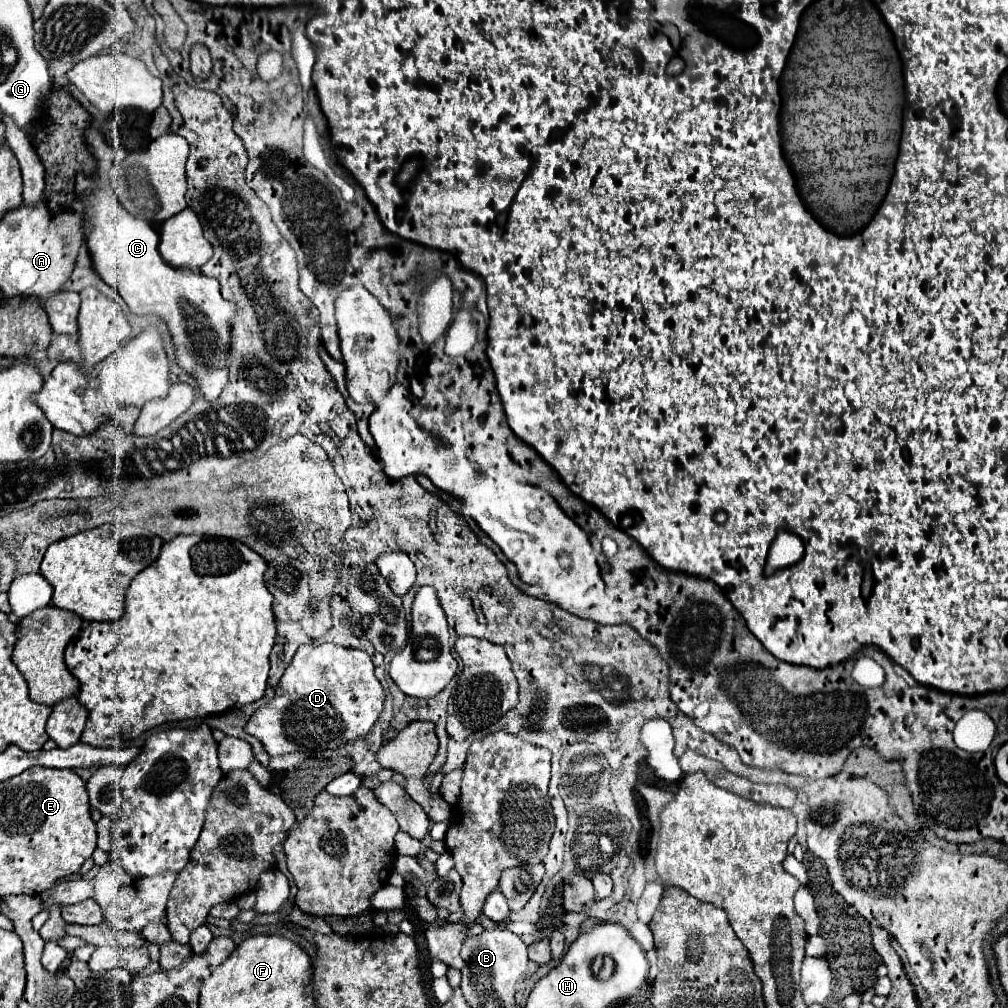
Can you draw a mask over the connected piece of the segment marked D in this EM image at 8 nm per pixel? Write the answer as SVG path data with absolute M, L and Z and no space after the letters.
M334 643L324 645L300 645L292 663L286 667L276 695L270 703L262 705L246 723L246 731L256 737L268 755L286 755L294 751L320 751L320 749L334 749L356 737L362 737L370 731L376 723L384 703L384 689L374 675L374 663L366 651L348 649Z

